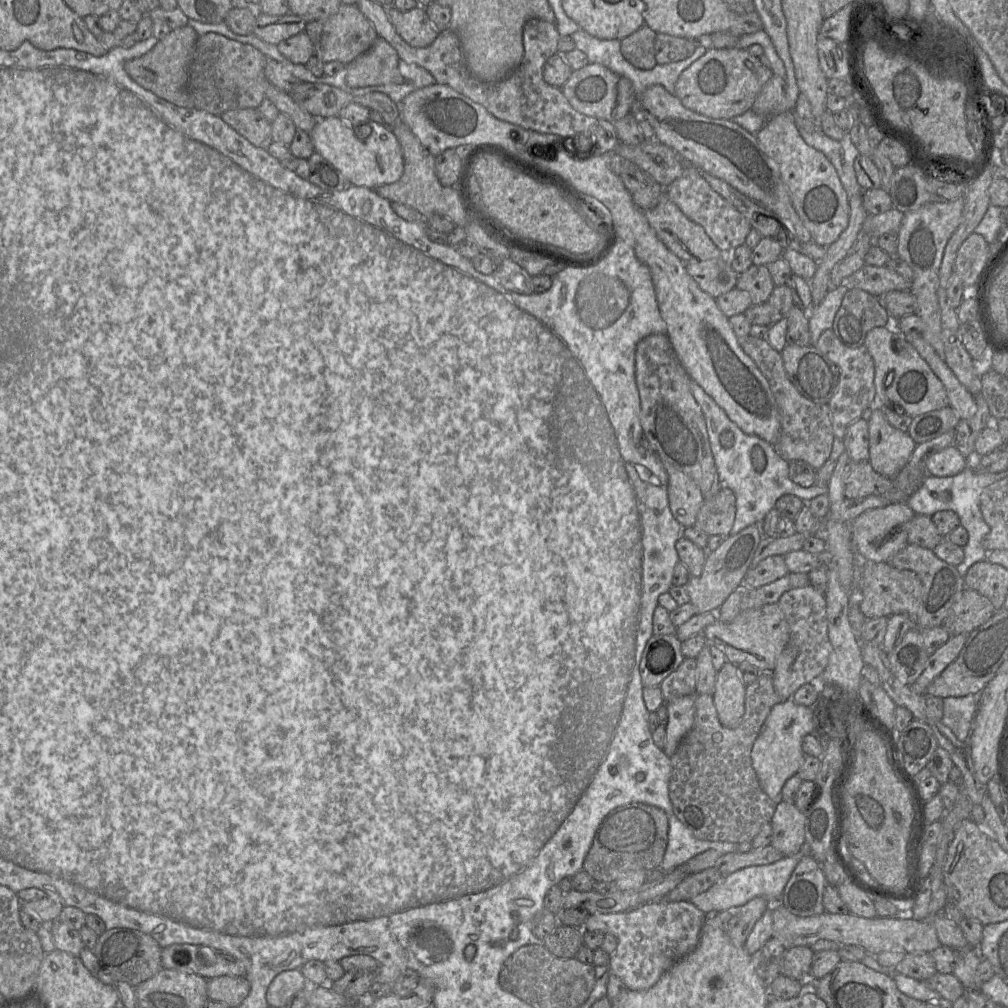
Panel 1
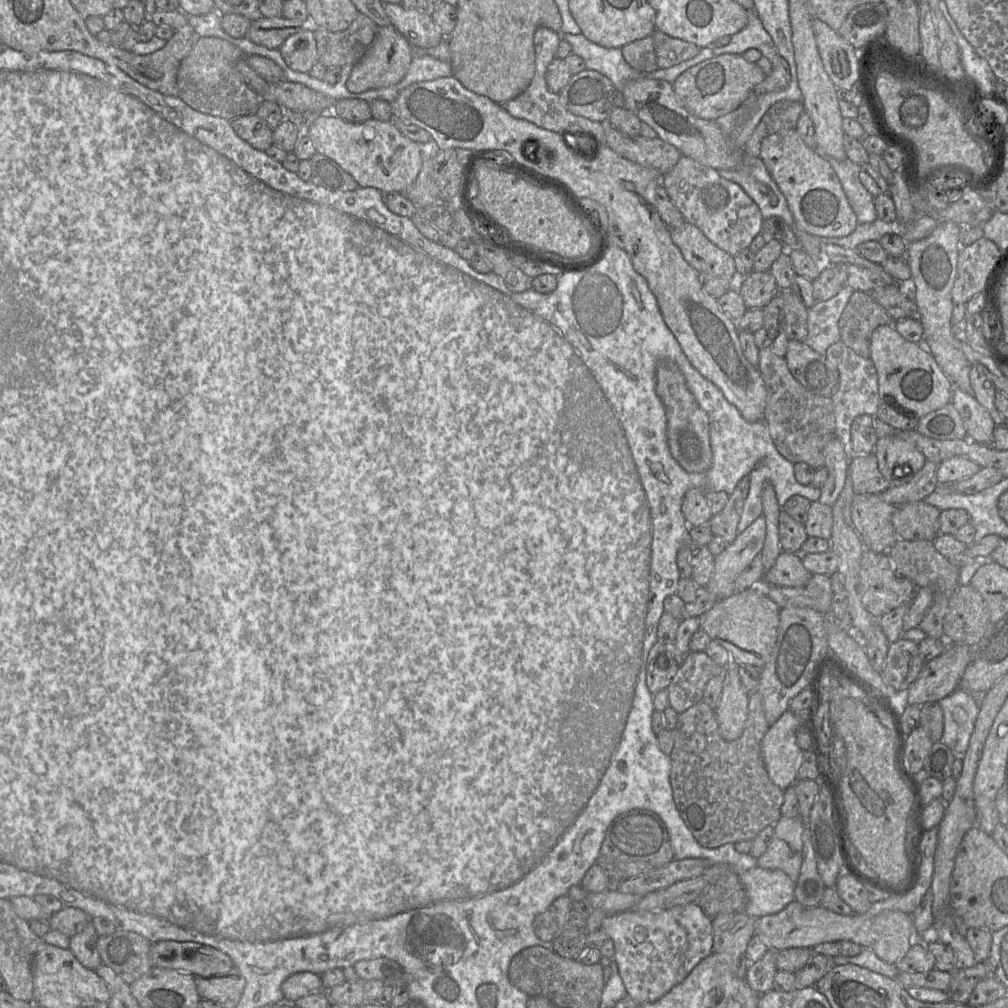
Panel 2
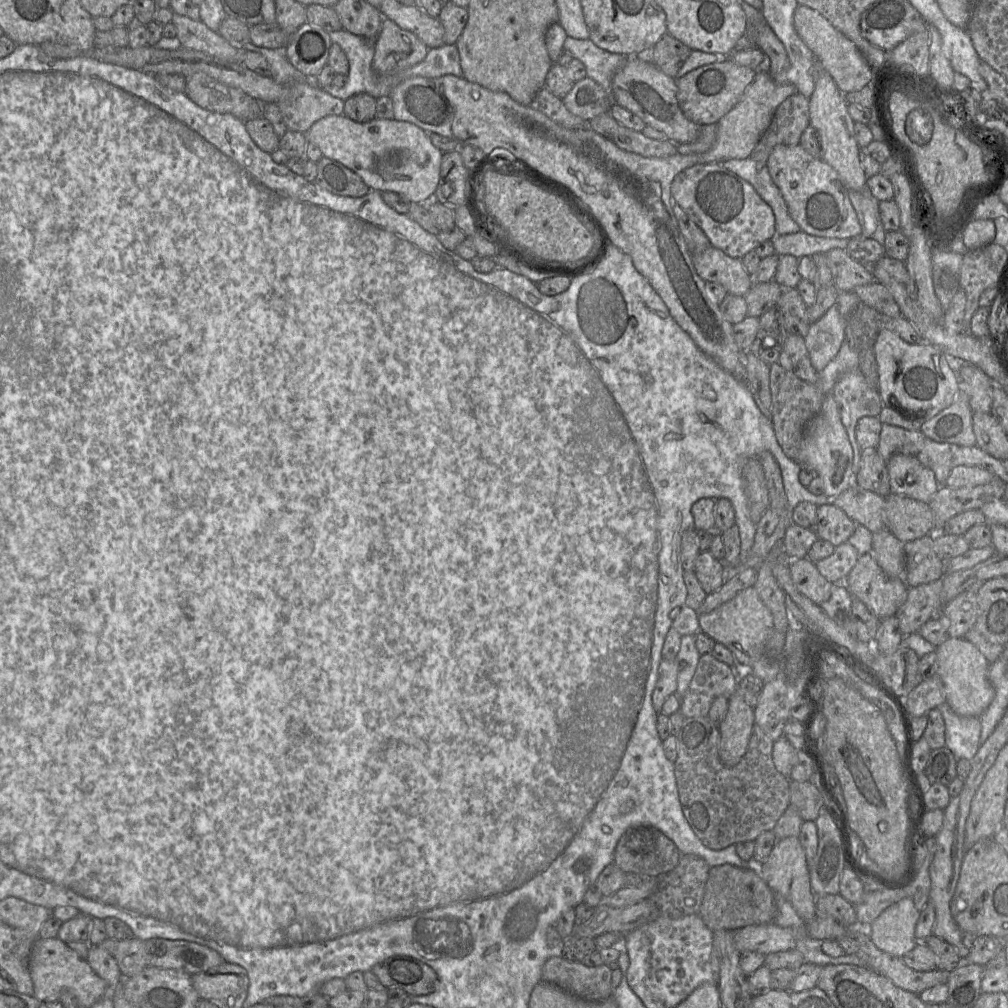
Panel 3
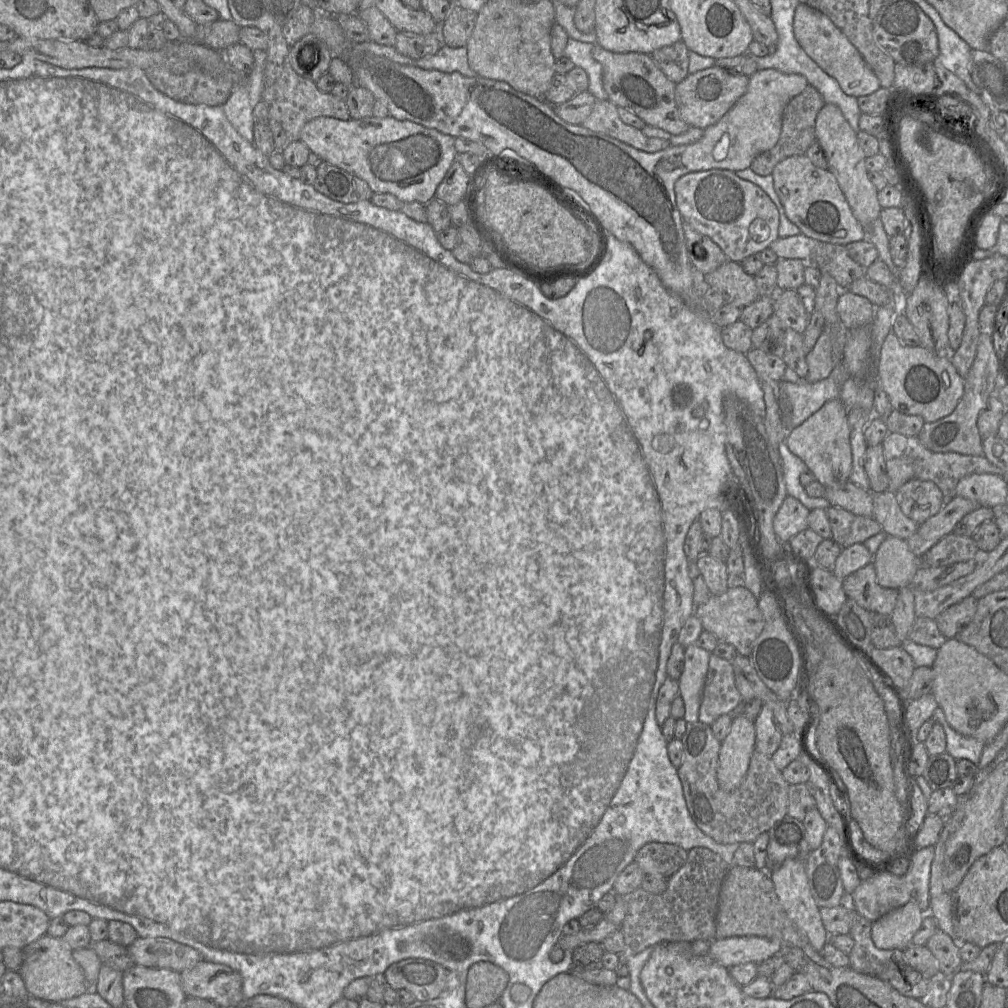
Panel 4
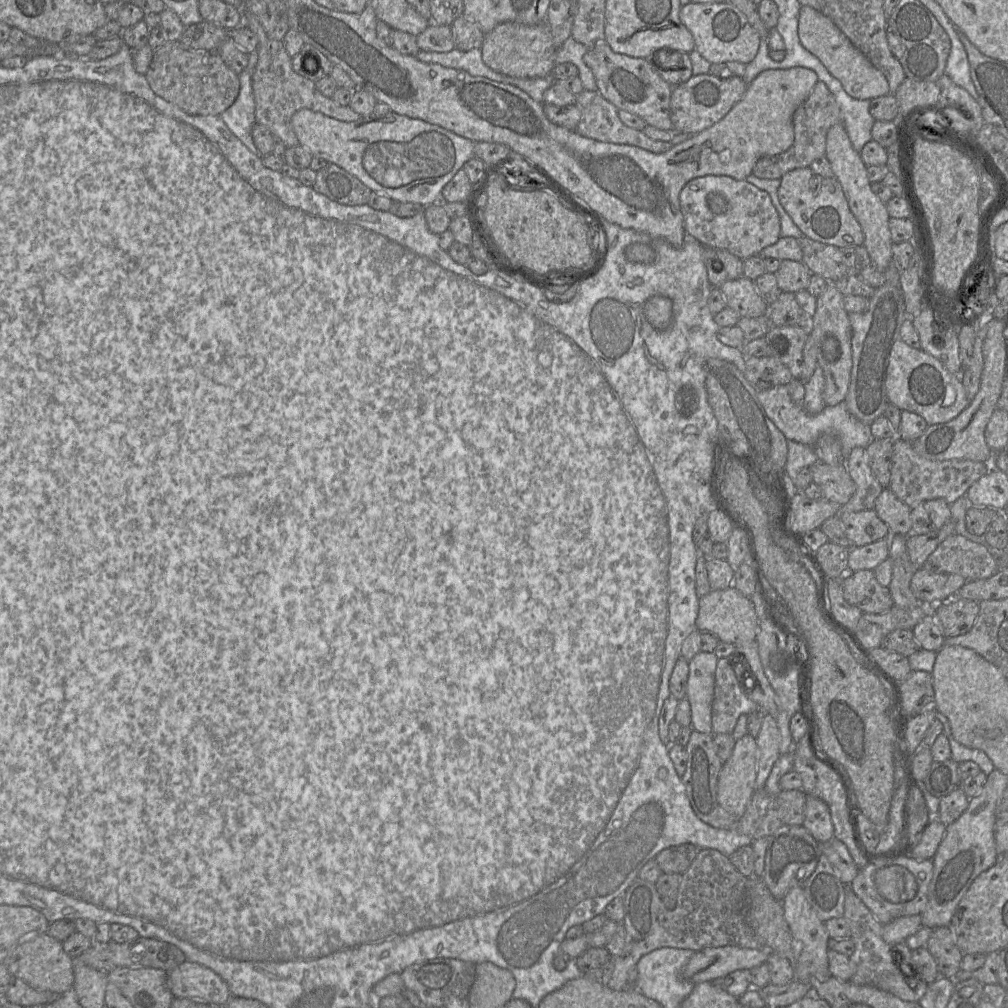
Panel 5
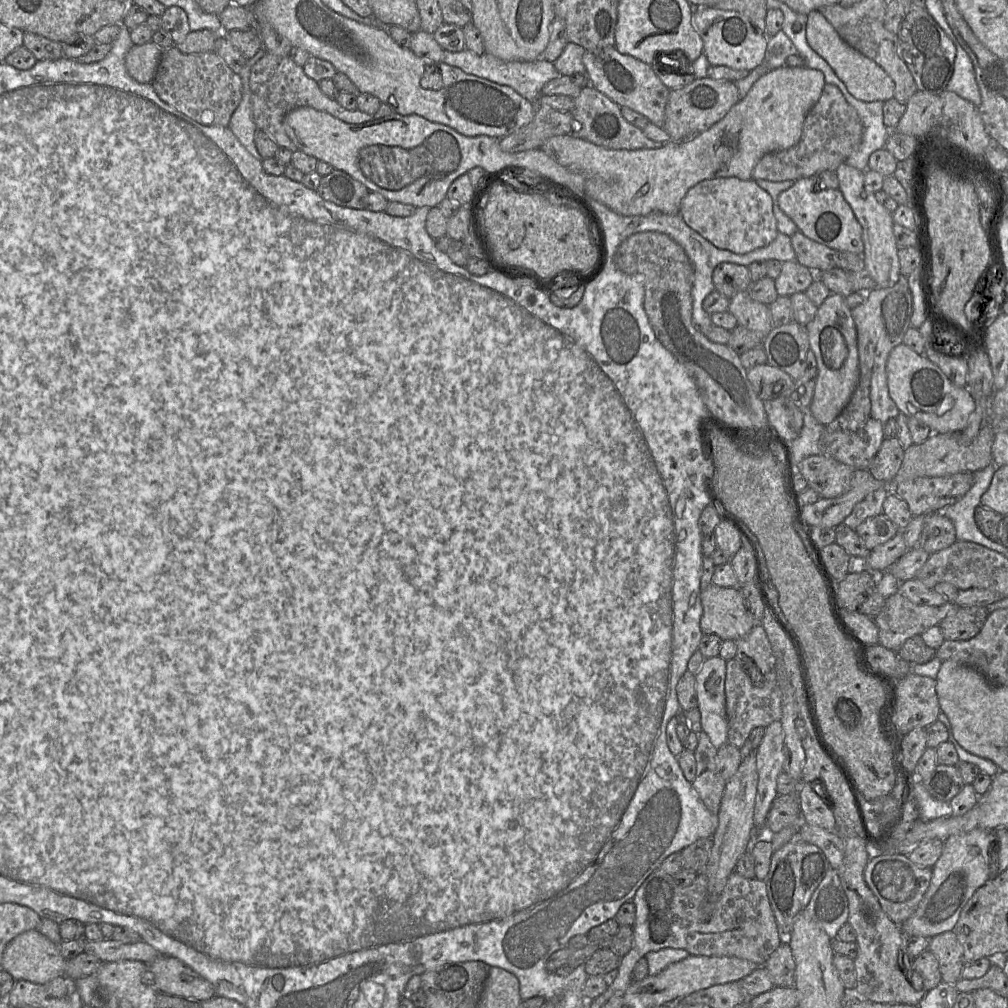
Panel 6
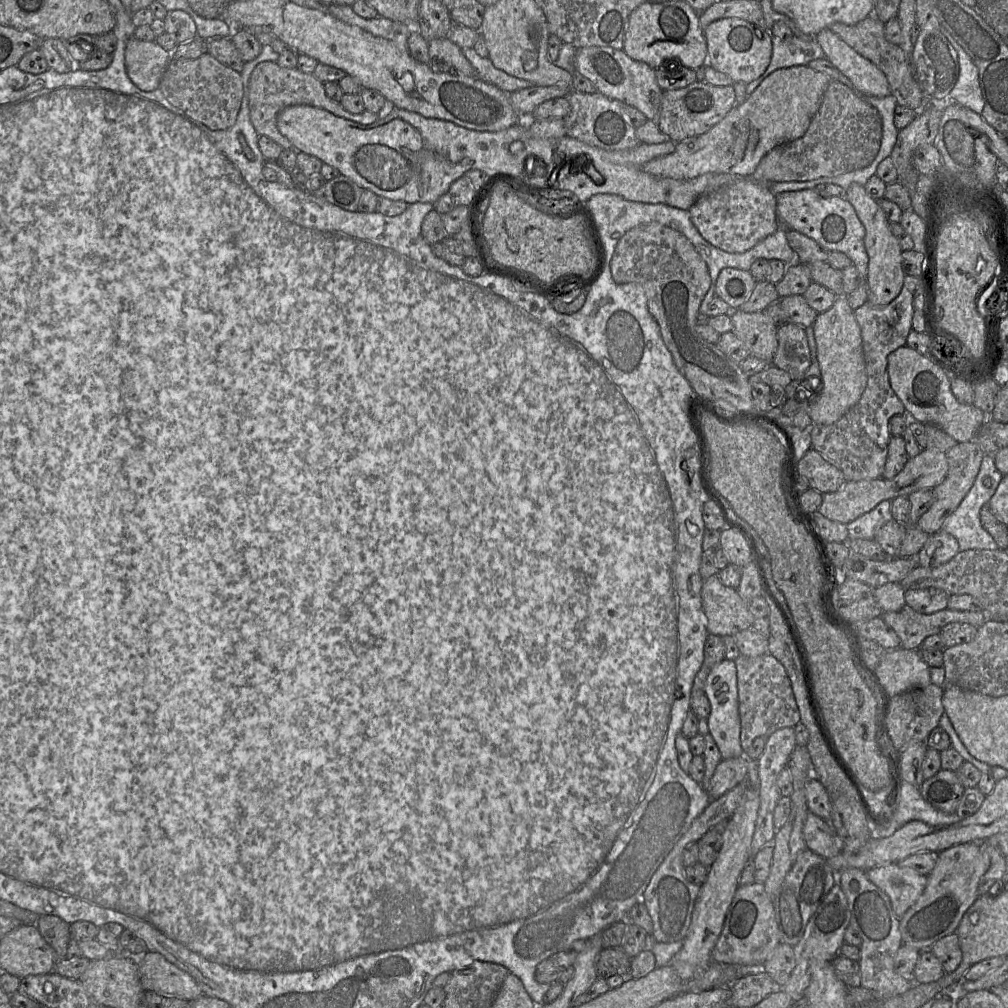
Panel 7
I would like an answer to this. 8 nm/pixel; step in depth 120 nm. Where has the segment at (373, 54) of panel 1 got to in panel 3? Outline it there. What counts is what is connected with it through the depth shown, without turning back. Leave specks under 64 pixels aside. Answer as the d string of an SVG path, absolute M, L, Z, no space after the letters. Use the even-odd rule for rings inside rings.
M384 18L375 39L372 69L379 75L399 72L420 63L428 50L413 33Z

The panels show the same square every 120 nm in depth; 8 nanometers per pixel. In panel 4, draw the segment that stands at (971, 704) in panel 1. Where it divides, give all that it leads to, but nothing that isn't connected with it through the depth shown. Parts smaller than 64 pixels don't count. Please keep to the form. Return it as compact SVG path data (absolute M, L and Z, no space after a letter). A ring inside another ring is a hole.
M940 706L934 711L932 718L934 721L939 722L945 731L947 753L955 760L968 759L977 765L986 743L972 737L964 736L954 730L948 723L944 711Z

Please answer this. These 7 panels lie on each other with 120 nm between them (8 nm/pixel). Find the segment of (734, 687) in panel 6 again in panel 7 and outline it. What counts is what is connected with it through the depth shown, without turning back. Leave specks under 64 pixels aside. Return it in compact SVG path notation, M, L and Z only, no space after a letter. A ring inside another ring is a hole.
M770 653L756 657L740 655L735 660L735 665L741 721L740 742L745 752L755 738L769 736L781 728L794 727L800 722L800 713L787 672L773 655Z

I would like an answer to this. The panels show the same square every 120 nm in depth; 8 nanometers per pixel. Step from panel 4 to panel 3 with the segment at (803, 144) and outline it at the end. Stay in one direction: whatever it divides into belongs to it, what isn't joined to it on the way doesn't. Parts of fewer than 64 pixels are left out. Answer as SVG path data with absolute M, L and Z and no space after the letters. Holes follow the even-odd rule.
M799 93L789 96L777 107L769 127L759 139L750 157L765 166L776 145L800 144L801 135L809 125L809 98Z

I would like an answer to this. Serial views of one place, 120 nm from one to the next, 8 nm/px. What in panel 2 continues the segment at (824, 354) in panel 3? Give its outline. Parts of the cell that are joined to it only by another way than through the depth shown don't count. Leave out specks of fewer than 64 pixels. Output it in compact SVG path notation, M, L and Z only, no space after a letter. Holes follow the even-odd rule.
M844 285L834 297L816 301L808 309L808 334L803 342L817 353L825 355L829 346L841 341L839 319L854 291Z

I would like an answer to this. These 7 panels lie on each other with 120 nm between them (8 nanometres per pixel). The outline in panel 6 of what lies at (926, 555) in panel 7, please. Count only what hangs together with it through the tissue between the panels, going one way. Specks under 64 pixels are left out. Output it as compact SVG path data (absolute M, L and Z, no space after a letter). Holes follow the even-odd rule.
M943 512L920 516L925 516L925 520L917 546L929 555L943 550L957 541L954 525Z

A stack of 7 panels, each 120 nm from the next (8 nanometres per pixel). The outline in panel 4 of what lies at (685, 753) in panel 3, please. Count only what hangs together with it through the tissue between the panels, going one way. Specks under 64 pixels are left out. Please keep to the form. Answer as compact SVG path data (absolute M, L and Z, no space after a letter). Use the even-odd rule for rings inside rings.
M701 721L687 722L680 740L683 756L677 773L689 813L704 834L722 844L753 843L761 833L768 832L788 815L789 784L771 757L755 749L741 785L733 791L725 791L717 781L721 742L714 736L711 726Z

